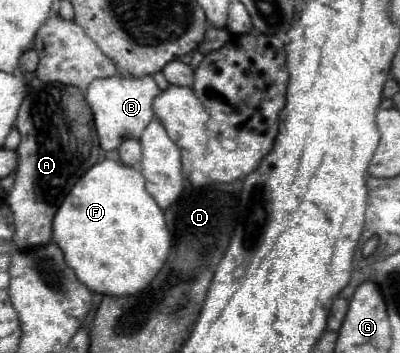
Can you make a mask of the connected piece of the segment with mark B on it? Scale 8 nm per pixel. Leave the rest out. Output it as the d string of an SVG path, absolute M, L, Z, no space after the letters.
M112 76L112 78L94 80L86 90L86 100L94 112L94 124L102 150L116 150L126 138L138 140L144 128L154 120L152 102L158 94L160 88L152 76L144 76L144 78Z

